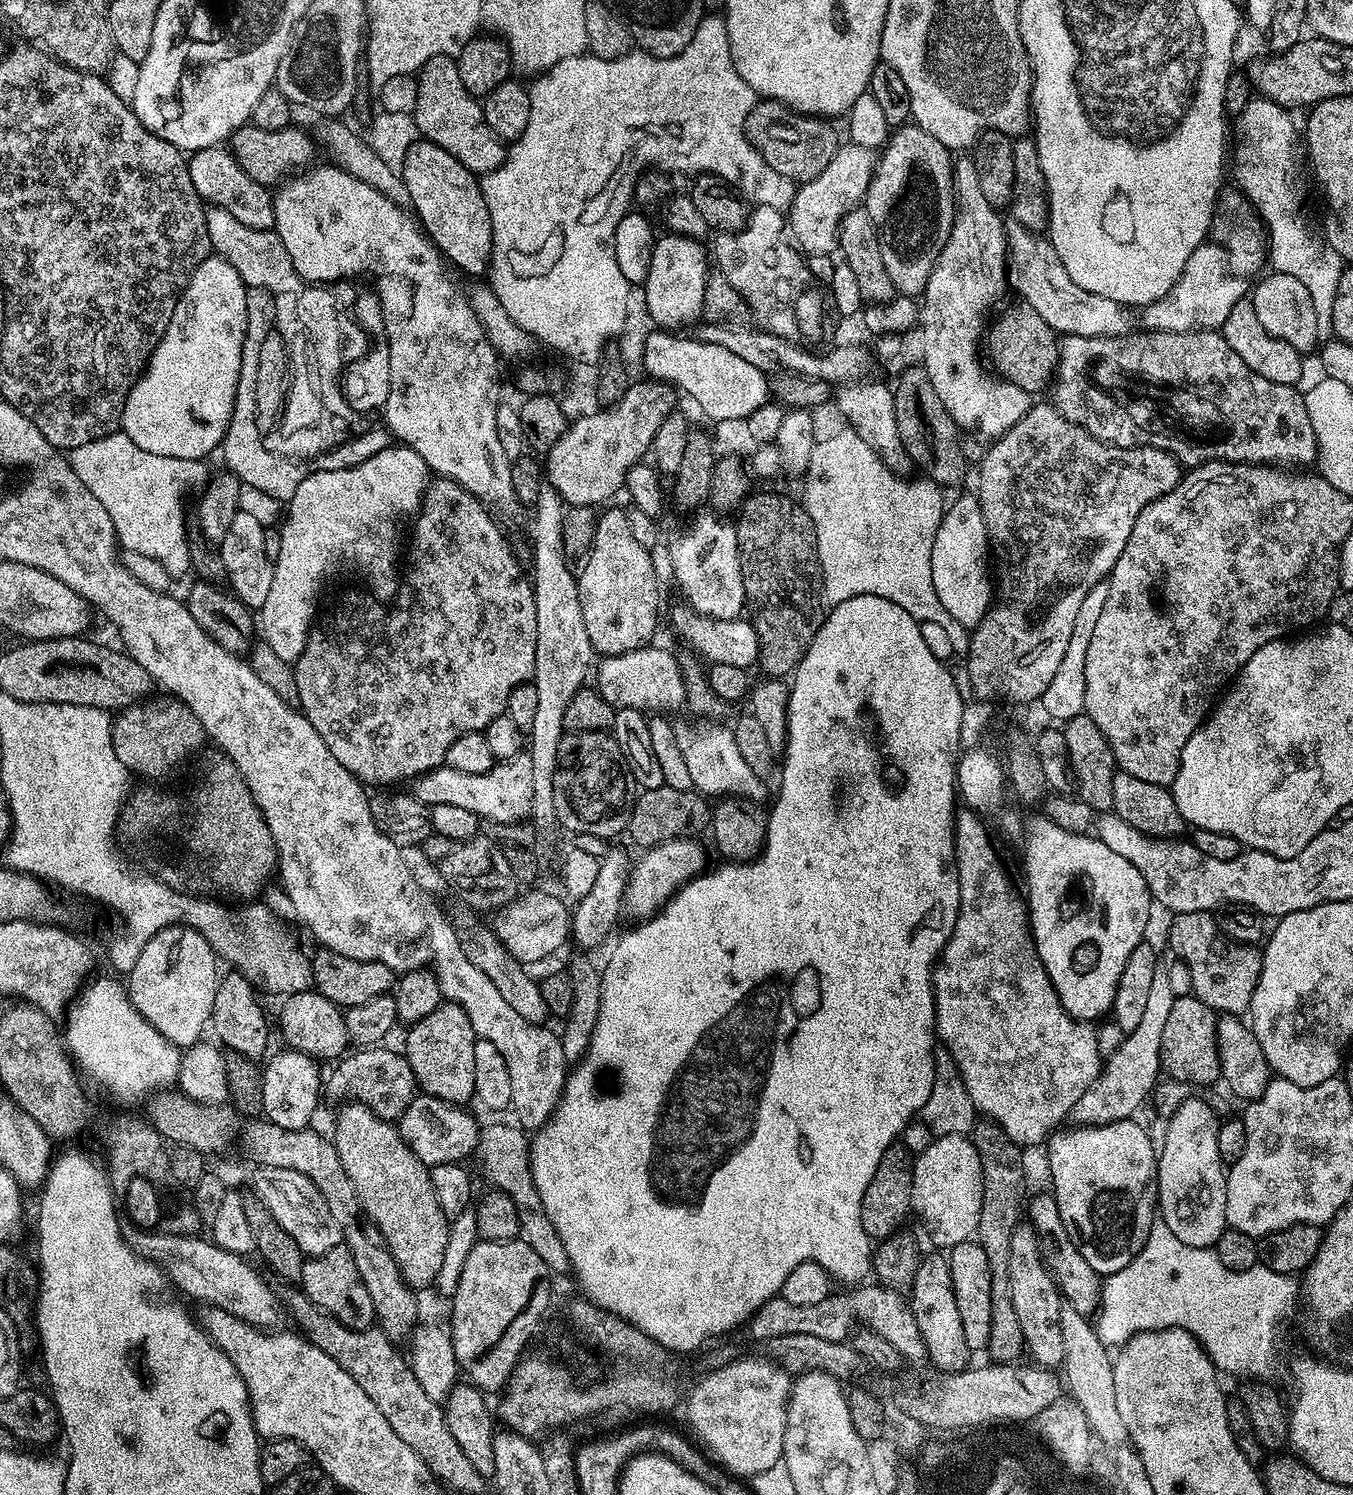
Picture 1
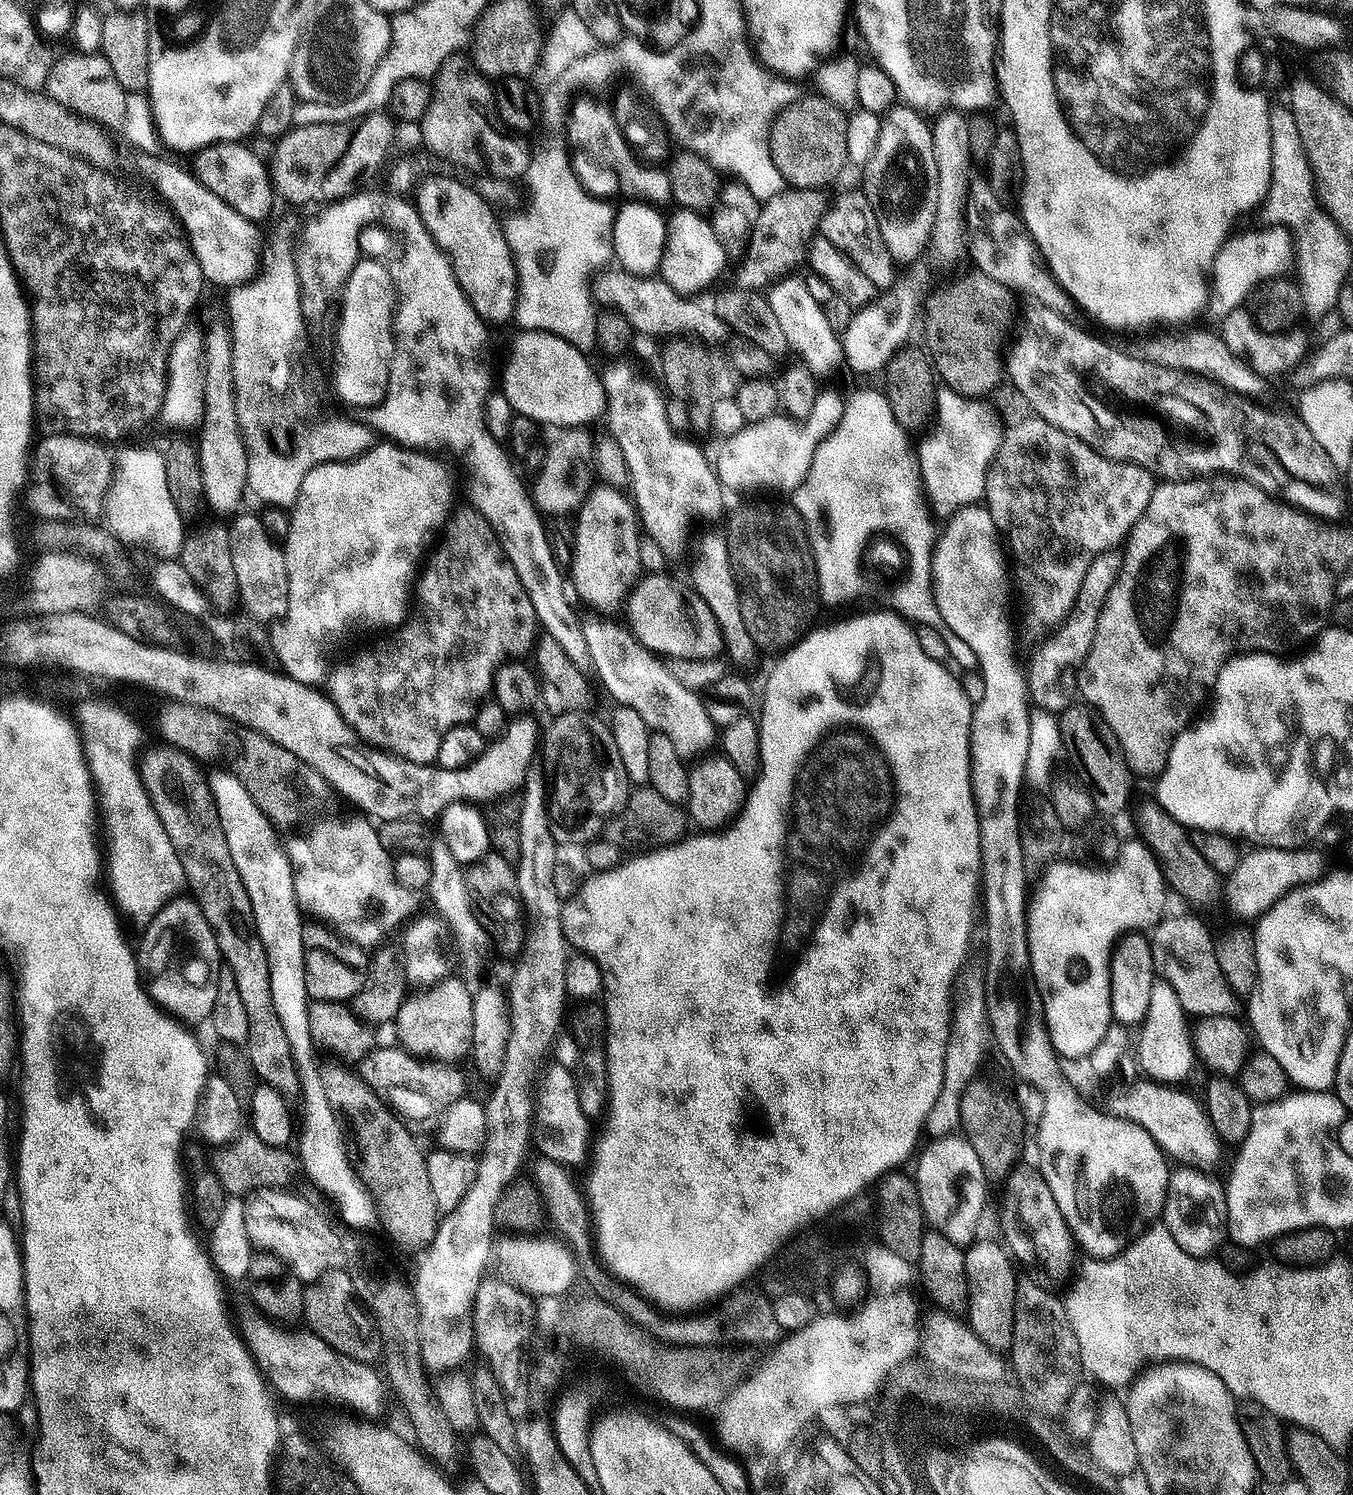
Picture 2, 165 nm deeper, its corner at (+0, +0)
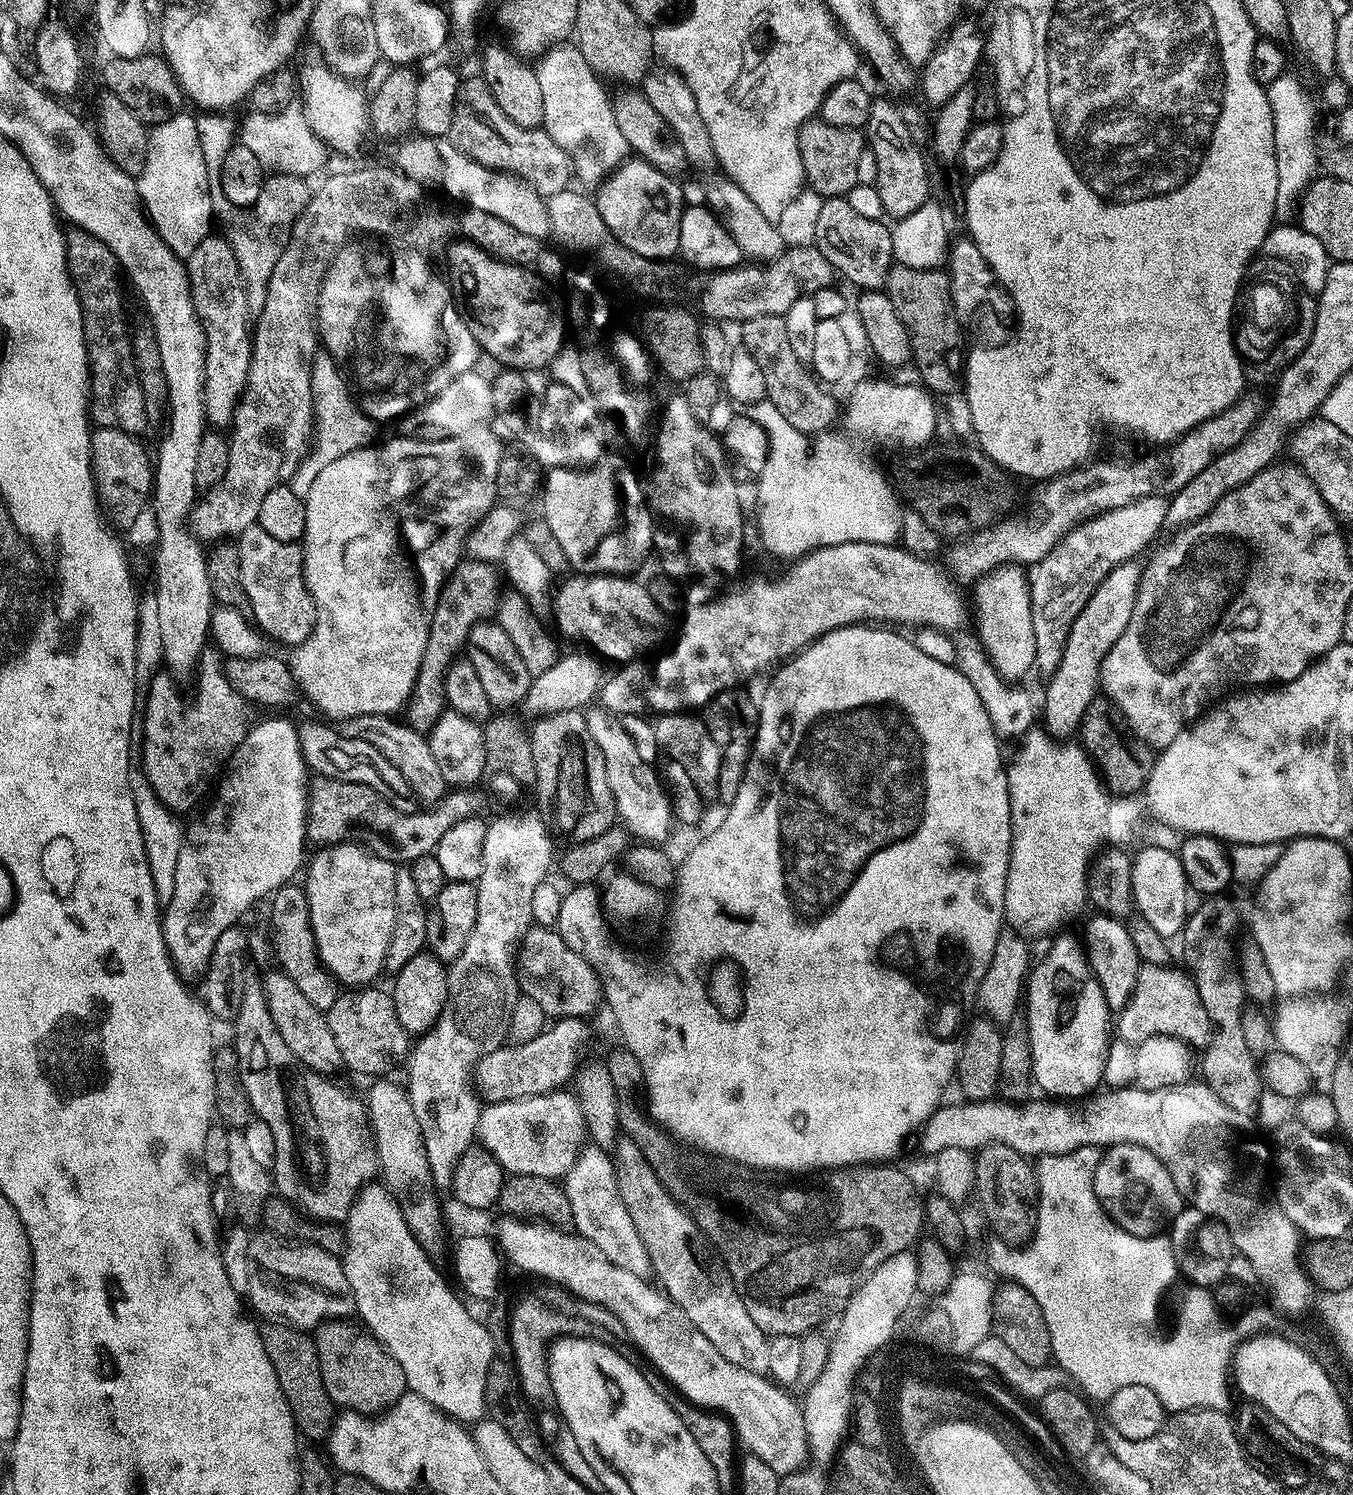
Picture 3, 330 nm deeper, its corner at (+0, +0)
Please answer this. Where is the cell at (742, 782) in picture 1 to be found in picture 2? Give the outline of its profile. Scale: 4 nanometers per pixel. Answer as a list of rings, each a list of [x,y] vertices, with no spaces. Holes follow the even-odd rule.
[[[600,614],[588,615],[592,616],[585,615],[582,623],[586,634],[586,646],[590,646],[592,672],[600,679],[601,686],[616,699],[615,703],[621,708],[635,710],[642,717],[642,722],[646,722],[646,726],[652,732],[666,734],[666,738],[670,738],[670,742],[674,742],[680,756],[694,758],[705,750],[711,749],[708,747],[717,743],[718,728],[710,718],[707,703],[703,699],[700,701],[701,693],[687,689],[675,676],[673,669],[656,653],[641,646],[623,623],[615,624],[612,618],[605,618]]]

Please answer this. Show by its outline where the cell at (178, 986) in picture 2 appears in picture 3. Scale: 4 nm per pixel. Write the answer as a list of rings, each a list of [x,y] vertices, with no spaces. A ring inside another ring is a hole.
[[[264,720],[261,724],[253,723],[242,738],[242,742],[234,750],[232,757],[228,760],[220,780],[220,789],[217,790],[217,800],[205,810],[204,816],[200,816],[191,825],[187,825],[182,842],[182,850],[178,850],[178,870],[174,870],[174,894],[168,904],[162,908],[162,923],[164,925],[164,941],[168,956],[172,960],[172,967],[175,968],[177,975],[185,982],[199,981],[208,970],[210,954],[214,954],[214,942],[218,942],[218,934],[222,930],[233,927],[240,919],[251,910],[252,904],[267,897],[269,894],[281,888],[282,885],[295,881],[296,871],[301,871],[305,863],[304,848],[306,849],[306,833],[304,831],[304,821],[306,819],[306,765],[304,756],[300,753],[300,735],[297,725],[291,724],[288,720]]]

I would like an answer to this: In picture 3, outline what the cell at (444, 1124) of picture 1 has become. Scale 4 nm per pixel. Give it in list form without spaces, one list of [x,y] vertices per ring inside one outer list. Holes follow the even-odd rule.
[[[553,1090],[545,1096],[527,1096],[481,1107],[476,1127],[479,1147],[490,1150],[490,1154],[494,1154],[494,1158],[498,1158],[504,1167],[505,1173],[555,1181],[568,1175],[585,1138],[580,1104],[568,1090]]]

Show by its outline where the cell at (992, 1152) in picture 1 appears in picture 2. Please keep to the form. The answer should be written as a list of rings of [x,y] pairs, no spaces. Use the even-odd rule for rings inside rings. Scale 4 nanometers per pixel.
[[[972,1080],[962,1094],[960,1128],[964,1139],[970,1142],[970,1146],[974,1146],[974,1154],[978,1154],[978,1162],[982,1162],[982,1170],[988,1175],[989,1181],[1003,1181],[1021,1163],[1024,1116],[1015,1098],[1008,1093],[1006,1085],[996,1080]]]

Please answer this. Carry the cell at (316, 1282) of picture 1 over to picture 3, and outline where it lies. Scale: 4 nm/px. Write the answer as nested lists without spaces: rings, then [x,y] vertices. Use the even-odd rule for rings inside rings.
[[[333,1318],[315,1329],[322,1382],[333,1405],[350,1412],[376,1414],[408,1391],[406,1374],[367,1328],[352,1322],[348,1318]]]

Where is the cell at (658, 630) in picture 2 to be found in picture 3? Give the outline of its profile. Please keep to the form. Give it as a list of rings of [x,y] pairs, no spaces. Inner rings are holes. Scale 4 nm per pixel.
[[[576,574],[573,575],[573,580],[568,580],[564,585],[559,585],[558,591],[554,596],[554,618],[560,622],[560,628],[565,632],[566,635],[572,636],[581,636],[582,639],[585,640],[586,643],[589,644],[590,647],[593,648],[591,651],[593,653],[601,652],[602,655],[605,656],[608,660],[624,660],[620,662],[632,662],[636,655],[639,652],[648,652],[652,647],[655,646],[656,643],[660,640],[660,619],[662,619],[662,613],[659,608],[657,608],[656,604],[650,598],[650,594],[648,593],[647,587],[643,583],[639,584],[638,581],[632,580],[636,578],[629,578],[624,574],[617,574],[614,576],[593,576],[588,574]]]

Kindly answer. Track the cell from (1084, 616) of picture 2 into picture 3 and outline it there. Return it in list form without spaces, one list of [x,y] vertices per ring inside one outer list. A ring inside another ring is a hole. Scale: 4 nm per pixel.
[[[1165,497],[1138,498],[1138,502],[1130,502],[1130,506],[1111,508],[1109,512],[1101,512],[1076,525],[1056,543],[1046,558],[1031,565],[1028,589],[1034,614],[1034,668],[1037,673],[1041,672],[1041,677],[1050,677],[1058,670],[1066,638],[1094,590],[1098,590],[1100,583],[1120,564],[1136,560],[1139,552],[1147,553],[1153,547],[1152,539],[1159,534],[1160,527],[1165,527],[1167,519],[1168,500]]]

